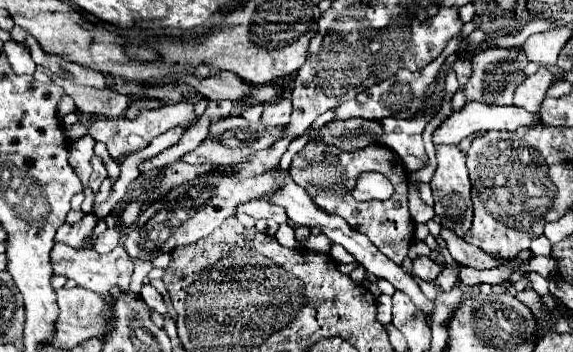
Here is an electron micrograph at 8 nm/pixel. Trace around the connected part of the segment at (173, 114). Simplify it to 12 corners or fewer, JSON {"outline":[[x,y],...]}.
{"outline":[[193,103],[97,119],[89,127],[115,161],[173,127],[195,125]]}

